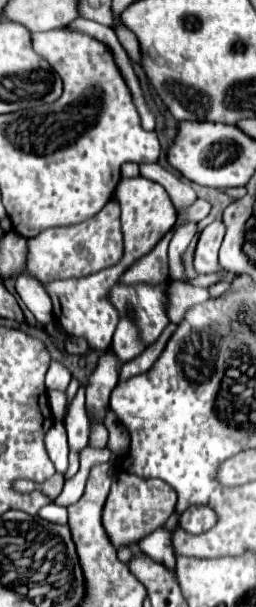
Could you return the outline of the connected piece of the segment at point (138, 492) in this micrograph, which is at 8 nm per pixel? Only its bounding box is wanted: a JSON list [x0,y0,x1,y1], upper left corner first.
[102,473,176,549]

